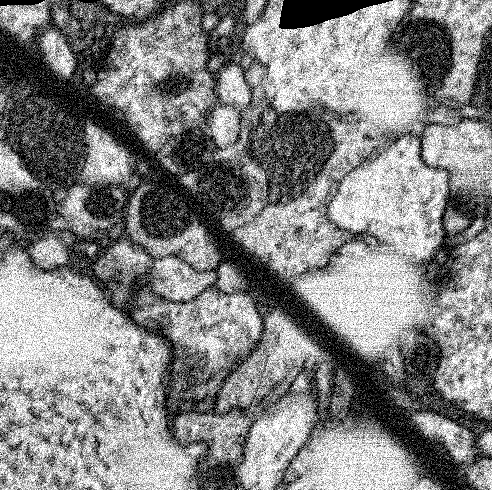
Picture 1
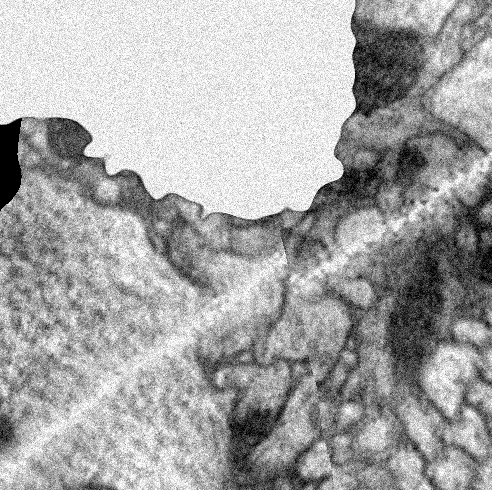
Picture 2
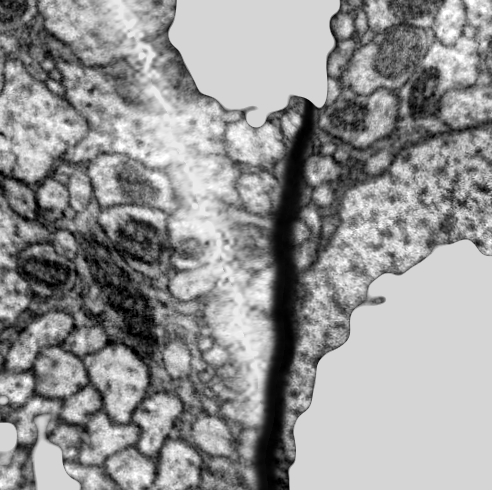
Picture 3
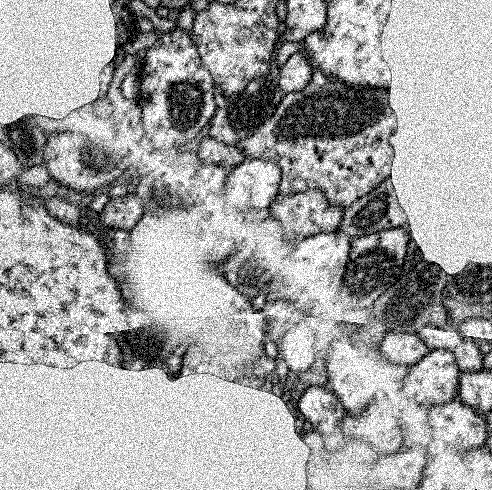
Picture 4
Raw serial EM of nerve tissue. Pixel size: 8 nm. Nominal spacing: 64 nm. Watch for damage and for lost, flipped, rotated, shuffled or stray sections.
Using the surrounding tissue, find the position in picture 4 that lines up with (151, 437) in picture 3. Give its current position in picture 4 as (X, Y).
(335, 437)

